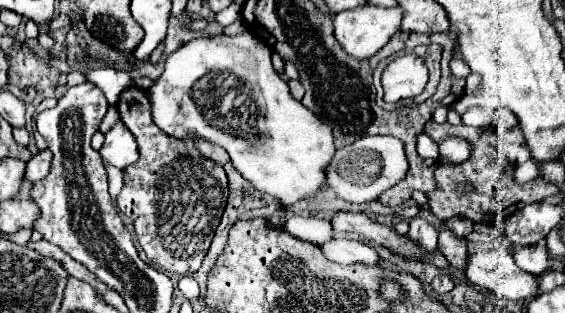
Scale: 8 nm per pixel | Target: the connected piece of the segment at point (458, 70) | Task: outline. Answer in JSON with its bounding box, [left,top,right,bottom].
[450,57,470,78]

